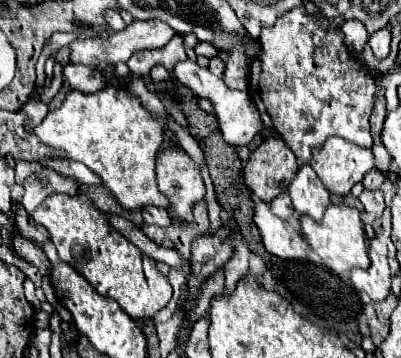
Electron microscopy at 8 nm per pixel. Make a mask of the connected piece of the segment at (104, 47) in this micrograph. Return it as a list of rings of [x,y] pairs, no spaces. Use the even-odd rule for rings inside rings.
[[[133,21],[123,33],[111,33],[109,39],[101,37],[91,37],[91,39],[77,39],[69,45],[69,61],[71,63],[83,63],[83,65],[101,65],[105,59],[109,63],[119,63],[127,61],[133,51],[139,49],[161,49],[165,47],[175,31],[165,23],[165,21]]]

